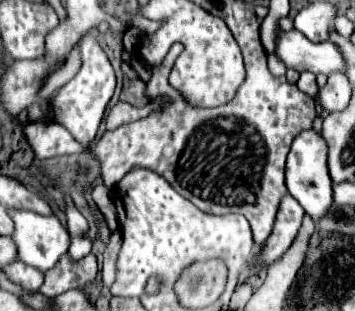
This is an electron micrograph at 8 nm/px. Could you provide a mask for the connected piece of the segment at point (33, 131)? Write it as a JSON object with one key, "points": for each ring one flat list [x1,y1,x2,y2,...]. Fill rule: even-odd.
{"points":[[37,121,27,125,25,135,37,159,81,153,81,145,71,137,71,133,65,127,55,125,51,121]]}

